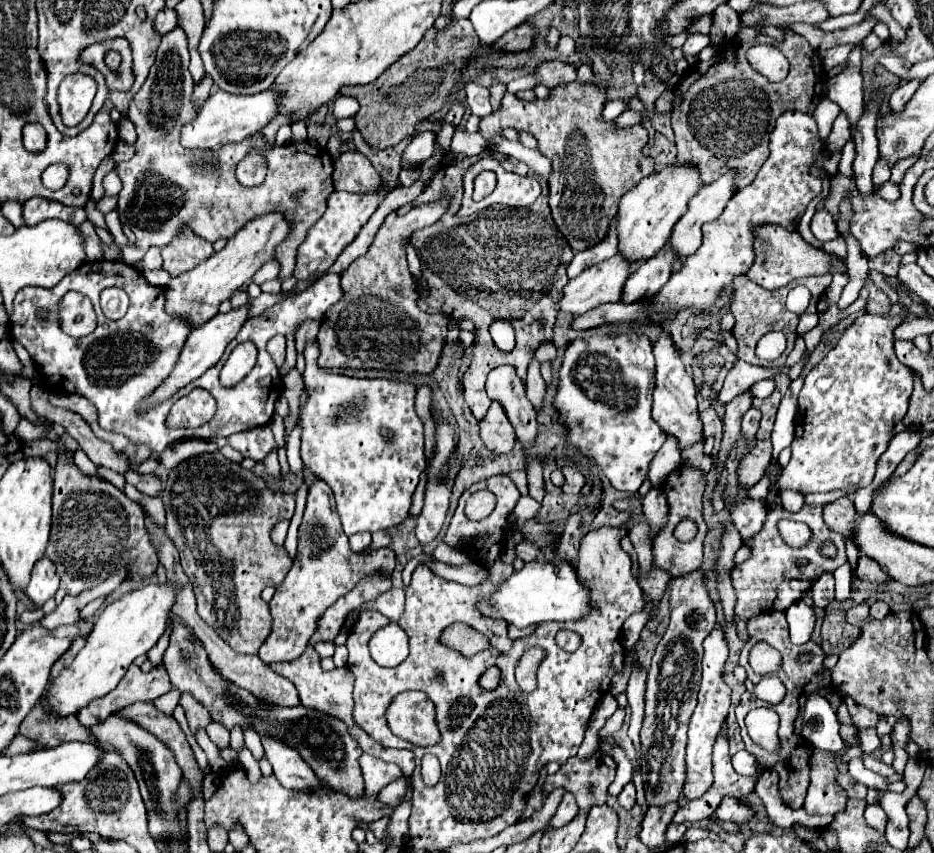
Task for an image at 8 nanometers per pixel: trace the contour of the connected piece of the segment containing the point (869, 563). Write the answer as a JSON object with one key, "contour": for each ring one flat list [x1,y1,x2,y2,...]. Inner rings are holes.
{"contour":[[865,554,859,556,859,566,857,566,855,574,857,574,861,580,865,580,865,582,877,582,877,584,883,584,883,582,889,580,887,572,885,572,875,560,871,560,871,558,865,556]]}

